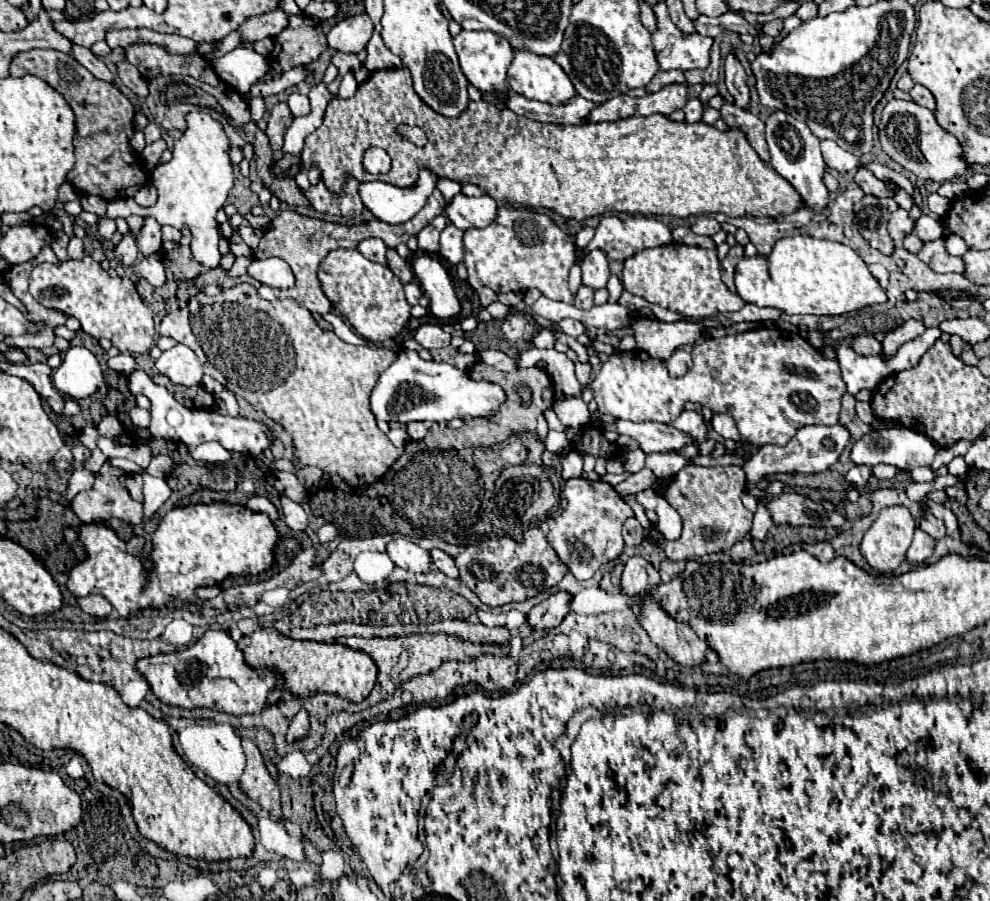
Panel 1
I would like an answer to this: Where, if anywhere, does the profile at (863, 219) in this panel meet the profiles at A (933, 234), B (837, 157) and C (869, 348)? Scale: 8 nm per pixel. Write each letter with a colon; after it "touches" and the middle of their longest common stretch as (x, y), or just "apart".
A: apart
B: apart
C: apart

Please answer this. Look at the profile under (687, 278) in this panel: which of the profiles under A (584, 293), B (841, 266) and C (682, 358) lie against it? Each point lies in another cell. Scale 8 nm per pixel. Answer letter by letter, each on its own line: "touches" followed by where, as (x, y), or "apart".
A: apart
B: touches (740, 297)
C: apart

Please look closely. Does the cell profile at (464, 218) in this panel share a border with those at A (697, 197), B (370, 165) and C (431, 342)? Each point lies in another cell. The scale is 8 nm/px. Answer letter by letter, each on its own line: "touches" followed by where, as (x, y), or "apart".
A: touches (491, 197)
B: apart
C: apart

